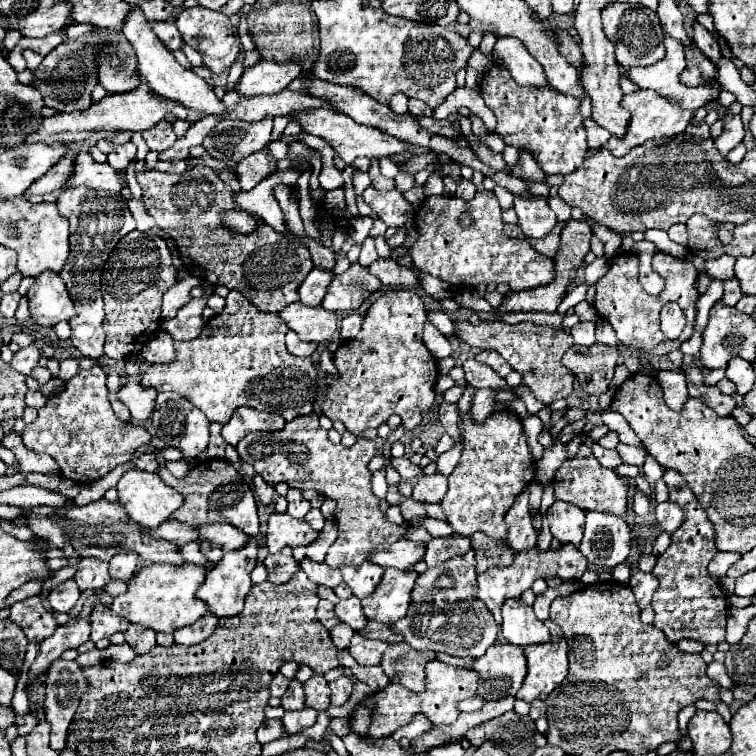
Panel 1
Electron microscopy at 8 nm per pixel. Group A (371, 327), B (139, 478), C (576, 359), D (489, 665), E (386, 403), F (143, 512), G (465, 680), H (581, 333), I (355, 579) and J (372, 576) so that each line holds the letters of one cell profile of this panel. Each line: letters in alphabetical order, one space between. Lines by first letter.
A E
B F
C
D
G
H
I J

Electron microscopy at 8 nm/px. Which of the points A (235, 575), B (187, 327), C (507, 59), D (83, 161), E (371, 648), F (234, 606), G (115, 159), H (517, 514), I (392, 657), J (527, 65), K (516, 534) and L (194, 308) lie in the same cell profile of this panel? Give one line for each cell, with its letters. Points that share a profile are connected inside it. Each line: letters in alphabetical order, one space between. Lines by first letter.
A F
B L
C J
D
E
G
H K
I

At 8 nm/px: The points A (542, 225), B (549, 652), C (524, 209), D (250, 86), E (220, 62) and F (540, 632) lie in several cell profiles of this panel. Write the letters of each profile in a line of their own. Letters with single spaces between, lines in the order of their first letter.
A C
B
D
E
F

